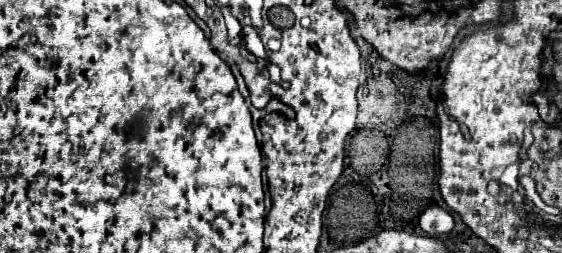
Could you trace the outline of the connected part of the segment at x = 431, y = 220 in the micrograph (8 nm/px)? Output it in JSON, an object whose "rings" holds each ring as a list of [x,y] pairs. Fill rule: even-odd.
{"rings":[[[431,206],[431,208],[427,208],[421,214],[419,226],[429,236],[441,236],[441,234],[451,232],[451,228],[453,228],[453,216],[451,216],[451,212],[443,210],[439,206]]]}

